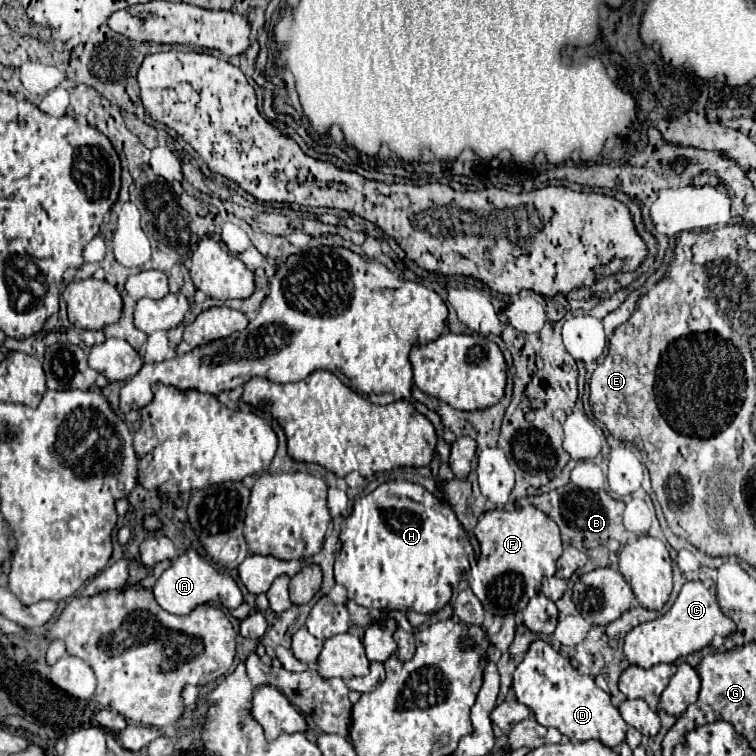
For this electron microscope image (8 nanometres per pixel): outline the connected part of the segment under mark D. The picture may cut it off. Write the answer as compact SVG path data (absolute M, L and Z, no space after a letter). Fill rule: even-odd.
M536 640L526 652L524 662L514 670L512 688L518 702L526 704L542 726L558 728L560 734L572 740L598 740L608 748L616 748L626 740L628 724L622 720L616 706L612 706L610 696L596 686L592 676L580 674L568 658L556 652L548 642Z

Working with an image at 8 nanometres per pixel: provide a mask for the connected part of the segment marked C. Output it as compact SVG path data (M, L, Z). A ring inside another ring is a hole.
M700 580L686 582L674 602L674 606L660 618L644 622L630 630L624 640L624 656L630 664L640 668L652 668L654 664L672 664L682 656L698 652L714 640L714 636L730 636L736 632L736 624L720 610L716 592L706 588Z

